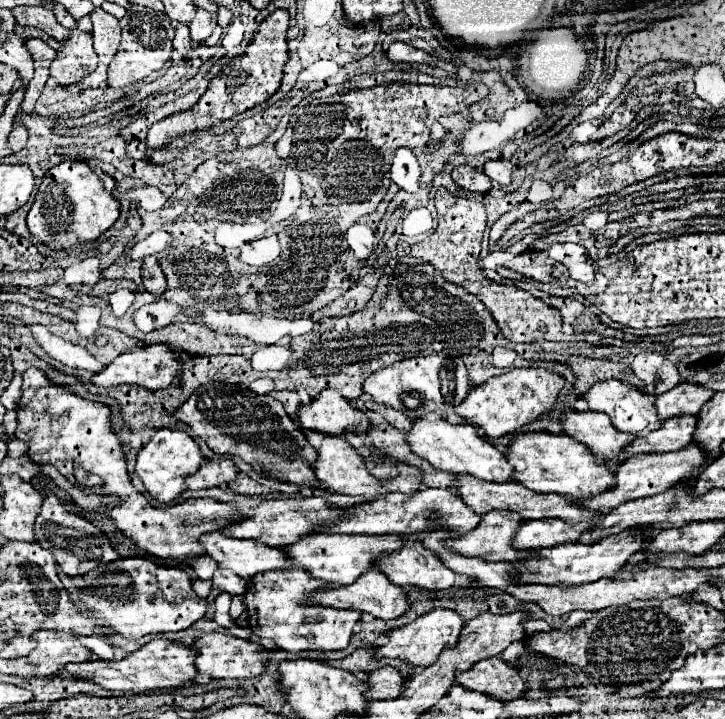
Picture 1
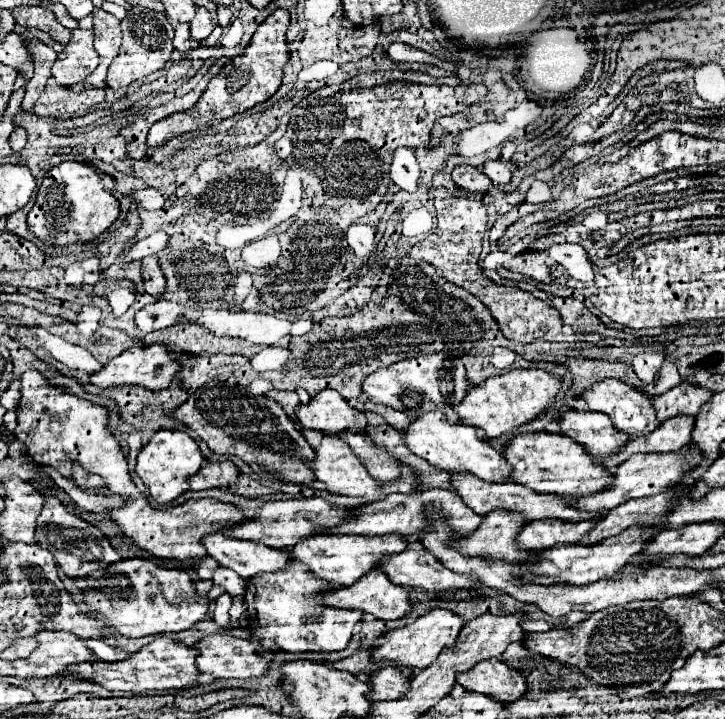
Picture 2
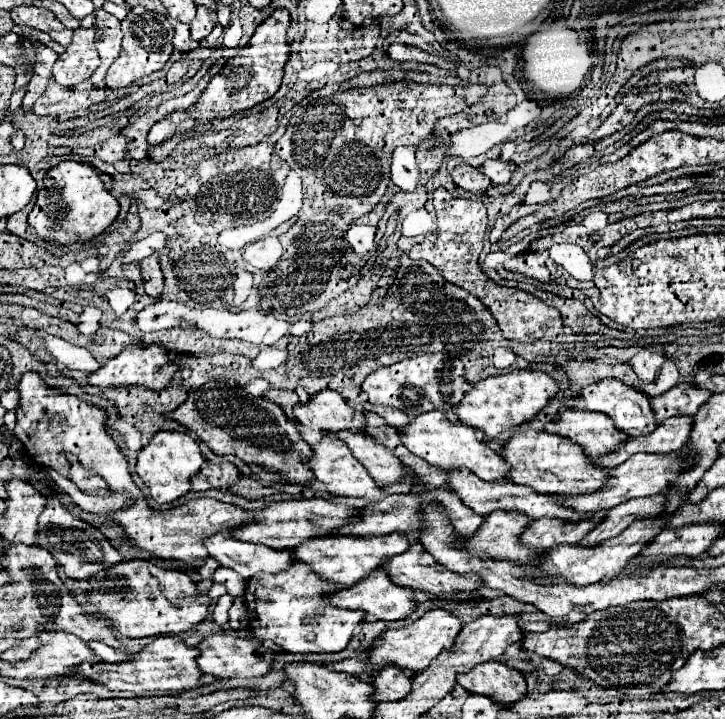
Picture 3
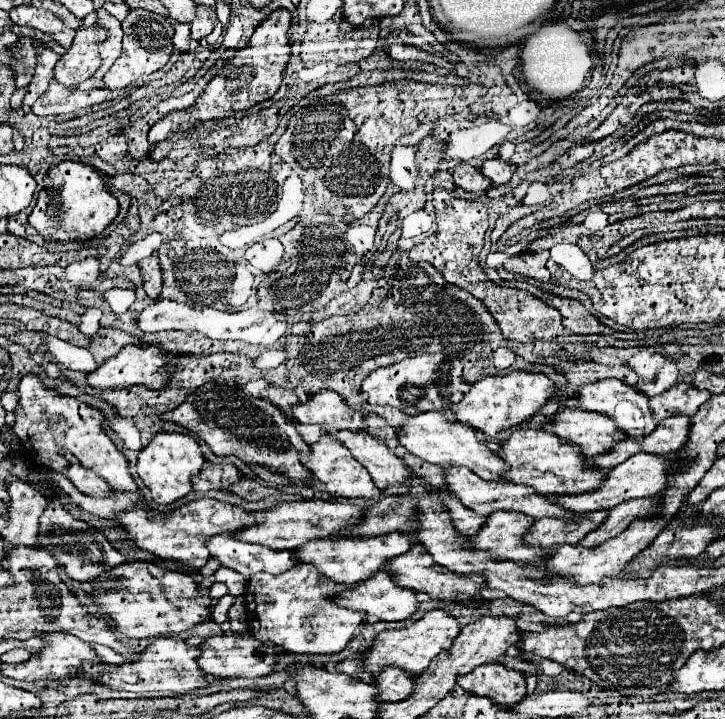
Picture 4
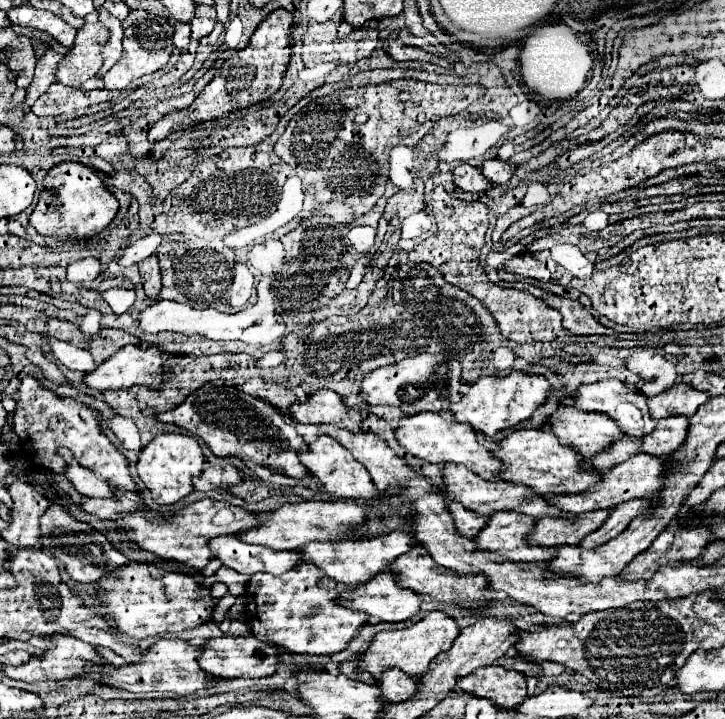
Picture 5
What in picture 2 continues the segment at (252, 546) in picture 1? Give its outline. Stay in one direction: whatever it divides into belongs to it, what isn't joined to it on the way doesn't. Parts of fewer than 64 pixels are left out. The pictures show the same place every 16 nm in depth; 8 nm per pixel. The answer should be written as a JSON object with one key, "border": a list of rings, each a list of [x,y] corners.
{"border":[[[222,532],[206,536],[204,546],[220,566],[238,572],[246,580],[258,572],[284,570],[290,564],[288,550],[274,550],[264,544],[228,538]]]}

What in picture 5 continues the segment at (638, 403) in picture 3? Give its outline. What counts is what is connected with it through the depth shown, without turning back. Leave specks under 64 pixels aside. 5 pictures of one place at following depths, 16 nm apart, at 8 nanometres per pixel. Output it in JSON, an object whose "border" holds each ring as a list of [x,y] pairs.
{"border":[[[606,378],[606,380],[598,380],[592,384],[580,386],[574,394],[574,400],[576,400],[576,408],[580,408],[580,410],[602,412],[602,414],[610,416],[620,426],[620,430],[628,436],[646,436],[656,426],[656,422],[650,418],[650,412],[646,406],[646,396],[640,394],[634,386],[628,386],[614,378]]]}

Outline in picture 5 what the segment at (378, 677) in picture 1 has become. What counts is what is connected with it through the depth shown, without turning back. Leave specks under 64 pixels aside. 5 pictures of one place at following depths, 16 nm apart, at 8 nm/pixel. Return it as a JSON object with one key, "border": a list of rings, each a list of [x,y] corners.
{"border":[[[388,670],[380,678],[380,690],[384,692],[386,700],[392,702],[406,702],[418,692],[418,678],[406,676],[400,670]]]}

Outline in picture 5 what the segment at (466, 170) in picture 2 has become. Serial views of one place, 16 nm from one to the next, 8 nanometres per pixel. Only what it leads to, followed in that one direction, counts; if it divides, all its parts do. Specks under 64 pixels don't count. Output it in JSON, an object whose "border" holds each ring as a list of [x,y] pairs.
{"border":[[[470,164],[456,166],[452,174],[454,174],[454,184],[464,192],[484,192],[490,184],[490,180],[482,176],[480,168]]]}

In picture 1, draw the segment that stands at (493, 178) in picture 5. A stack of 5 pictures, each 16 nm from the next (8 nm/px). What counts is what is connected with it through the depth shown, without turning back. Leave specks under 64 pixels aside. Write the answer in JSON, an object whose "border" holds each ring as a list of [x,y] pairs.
{"border":[[[488,160],[488,162],[484,164],[484,170],[482,170],[482,172],[484,172],[492,182],[506,186],[506,184],[510,184],[512,170],[514,170],[514,164],[508,162],[508,160]]]}

